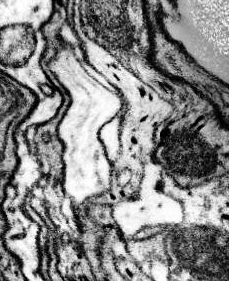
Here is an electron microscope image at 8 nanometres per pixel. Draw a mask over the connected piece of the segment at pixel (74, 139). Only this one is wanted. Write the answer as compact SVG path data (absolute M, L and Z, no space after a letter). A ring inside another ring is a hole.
M61 41L61 45L57 47L57 55L49 61L49 69L71 97L71 105L59 123L59 139L65 147L63 189L71 197L73 207L77 207L77 205L87 203L91 197L101 195L109 189L111 165L105 155L105 147L99 141L99 129L121 111L123 101L115 89L107 87L105 83L97 81L91 73L87 73L79 55L75 53L75 47L65 41Z

